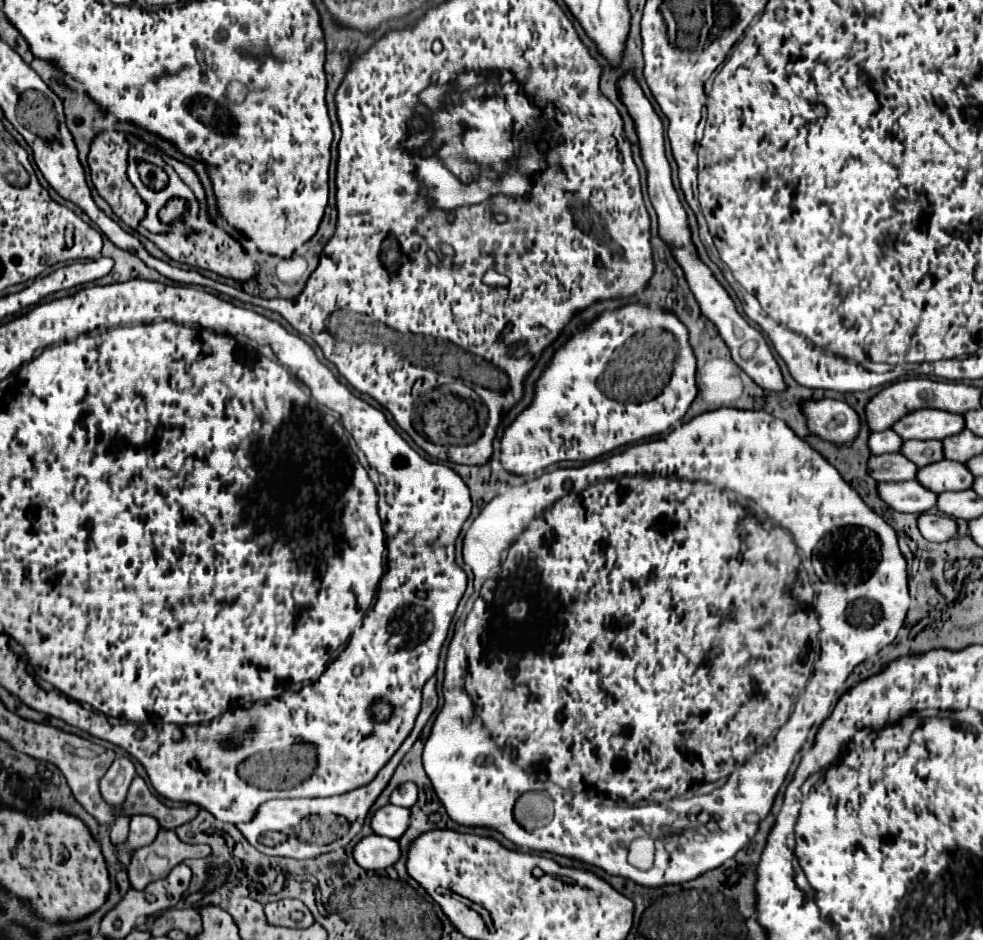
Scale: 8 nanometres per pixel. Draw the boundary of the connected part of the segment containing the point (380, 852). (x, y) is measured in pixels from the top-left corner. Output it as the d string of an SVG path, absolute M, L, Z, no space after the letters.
M368 835L354 845L352 857L362 869L368 869L368 871L386 869L398 861L400 847L398 847L396 839Z

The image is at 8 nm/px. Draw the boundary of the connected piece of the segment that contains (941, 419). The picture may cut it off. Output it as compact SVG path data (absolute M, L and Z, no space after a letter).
M916 409L896 421L892 431L896 431L904 441L906 439L946 439L948 435L956 435L964 429L962 415L940 411L940 409Z

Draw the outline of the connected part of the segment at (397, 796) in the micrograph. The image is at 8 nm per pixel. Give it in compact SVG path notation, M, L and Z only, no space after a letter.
M404 783L398 789L394 789L390 795L390 803L398 807L412 807L416 799L418 799L418 789L414 783Z

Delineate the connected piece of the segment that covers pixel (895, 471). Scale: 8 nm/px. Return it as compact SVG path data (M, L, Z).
M886 453L886 455L872 455L868 459L868 473L880 473L870 475L874 481L904 481L914 479L918 467L908 461L902 453Z

